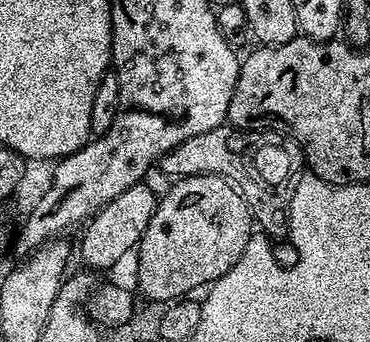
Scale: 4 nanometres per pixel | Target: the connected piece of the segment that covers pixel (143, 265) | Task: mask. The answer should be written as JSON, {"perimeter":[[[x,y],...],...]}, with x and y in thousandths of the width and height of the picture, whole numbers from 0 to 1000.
{"perimeter":[[[505,515],[473,523],[462,538],[470,541],[449,564],[435,564],[368,737],[373,842],[395,863],[397,880],[468,883],[511,868],[522,842],[546,848],[576,830],[608,795],[627,789],[627,778],[638,778],[638,754],[659,743],[659,719],[670,719],[681,687],[681,635],[665,582],[608,515]]]}

